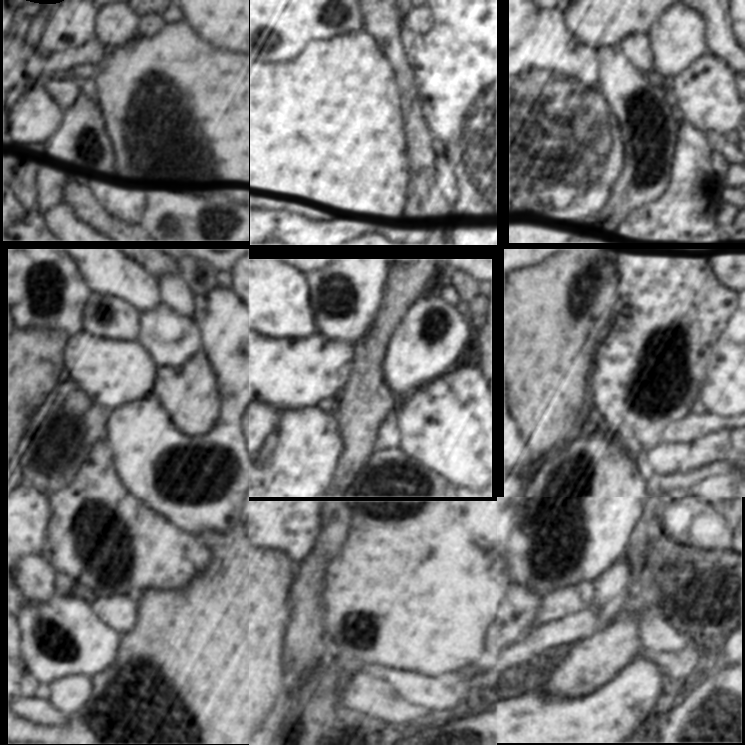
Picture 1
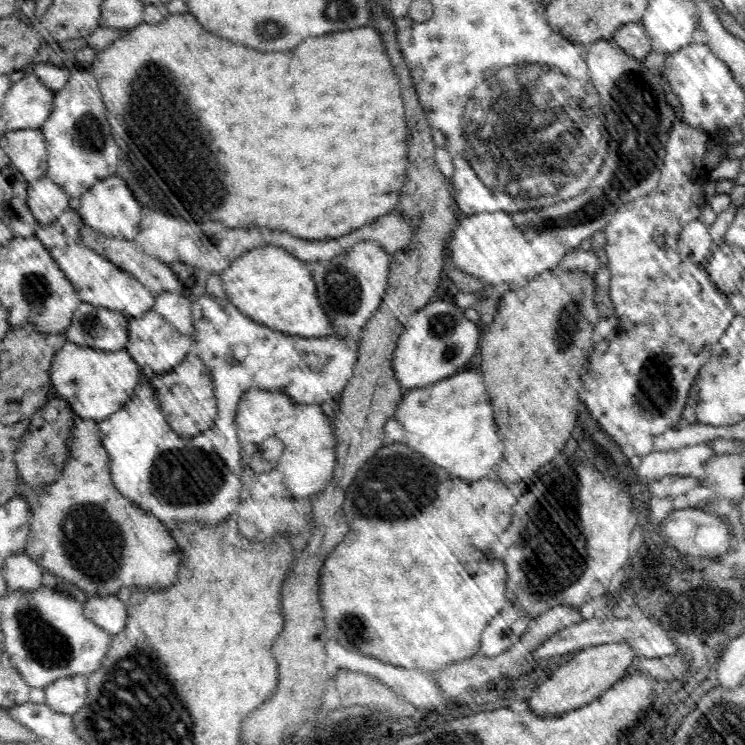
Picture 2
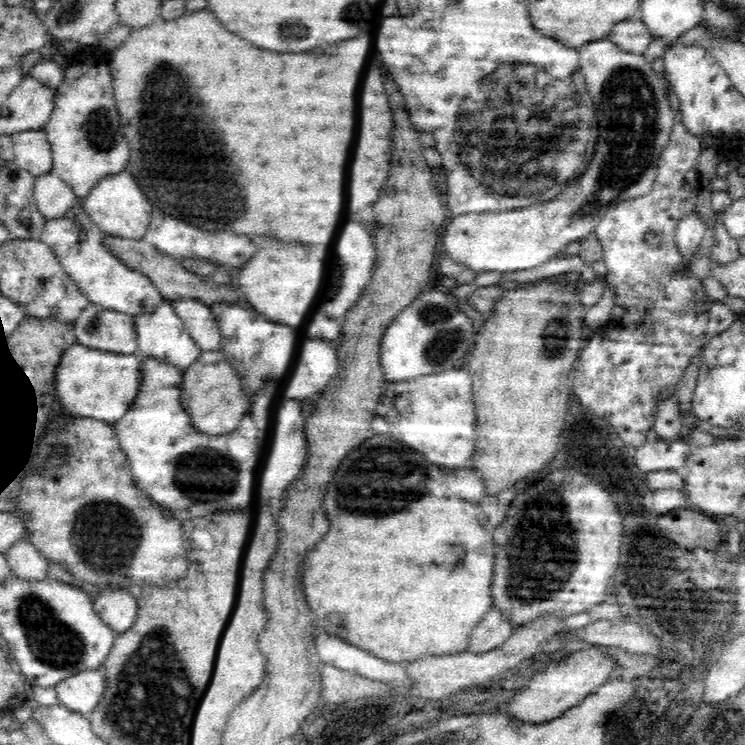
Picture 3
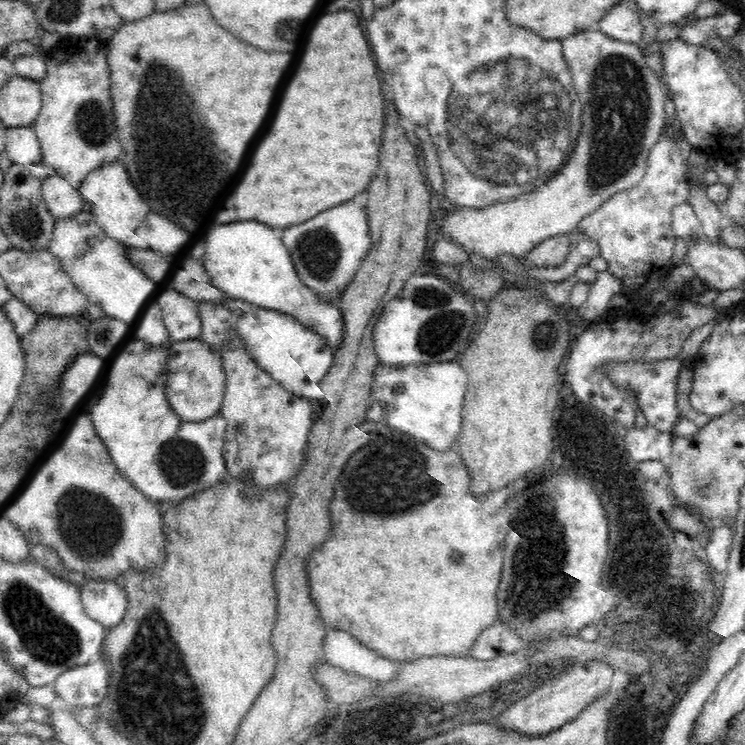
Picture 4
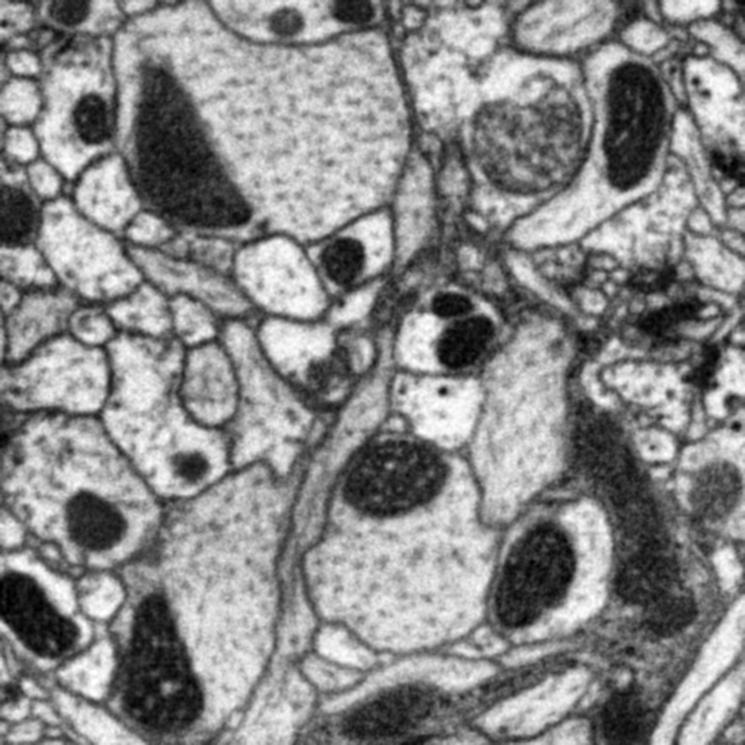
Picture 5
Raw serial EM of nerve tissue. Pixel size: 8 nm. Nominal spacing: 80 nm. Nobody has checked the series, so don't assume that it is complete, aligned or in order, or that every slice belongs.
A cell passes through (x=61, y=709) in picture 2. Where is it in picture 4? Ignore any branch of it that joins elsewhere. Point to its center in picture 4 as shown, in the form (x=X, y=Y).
(x=83, y=688)

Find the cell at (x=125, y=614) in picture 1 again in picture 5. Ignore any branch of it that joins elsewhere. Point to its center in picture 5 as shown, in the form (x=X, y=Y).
(x=101, y=595)

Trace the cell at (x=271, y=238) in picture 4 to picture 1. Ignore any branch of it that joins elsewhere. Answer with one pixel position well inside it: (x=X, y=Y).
(x=266, y=296)

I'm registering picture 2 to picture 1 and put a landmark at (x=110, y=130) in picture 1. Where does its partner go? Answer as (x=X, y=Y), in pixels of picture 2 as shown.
(x=110, y=119)

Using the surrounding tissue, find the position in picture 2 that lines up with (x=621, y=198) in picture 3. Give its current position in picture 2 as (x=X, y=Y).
(x=627, y=199)

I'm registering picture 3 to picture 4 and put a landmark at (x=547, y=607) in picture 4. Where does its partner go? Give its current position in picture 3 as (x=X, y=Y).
(x=536, y=602)

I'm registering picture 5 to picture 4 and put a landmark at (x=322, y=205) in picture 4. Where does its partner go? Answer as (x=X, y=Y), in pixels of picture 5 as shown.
(x=347, y=221)

